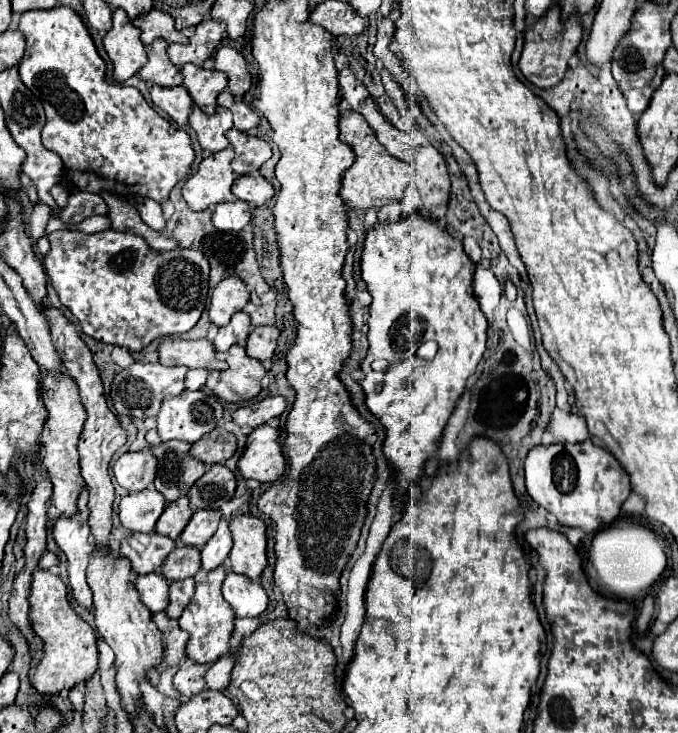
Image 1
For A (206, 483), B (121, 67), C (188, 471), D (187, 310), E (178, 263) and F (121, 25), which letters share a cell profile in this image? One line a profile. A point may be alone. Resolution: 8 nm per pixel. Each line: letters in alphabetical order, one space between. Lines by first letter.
A
B F
C
D E

